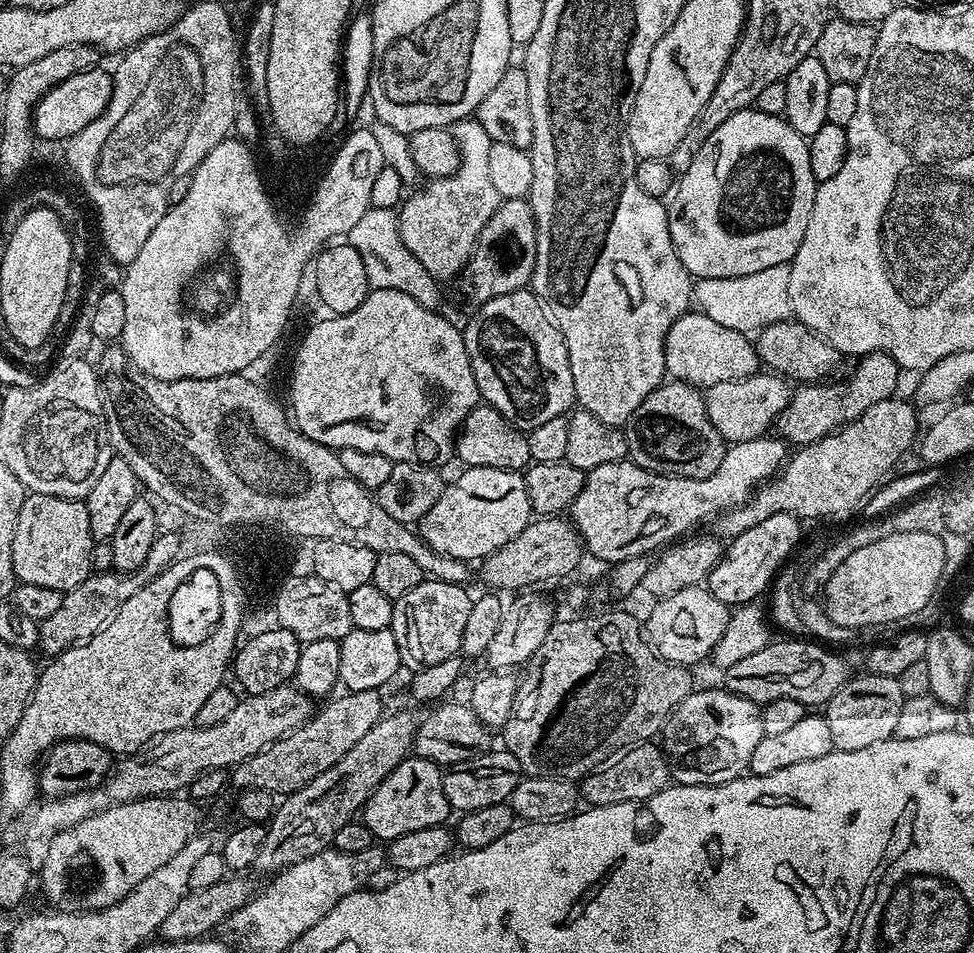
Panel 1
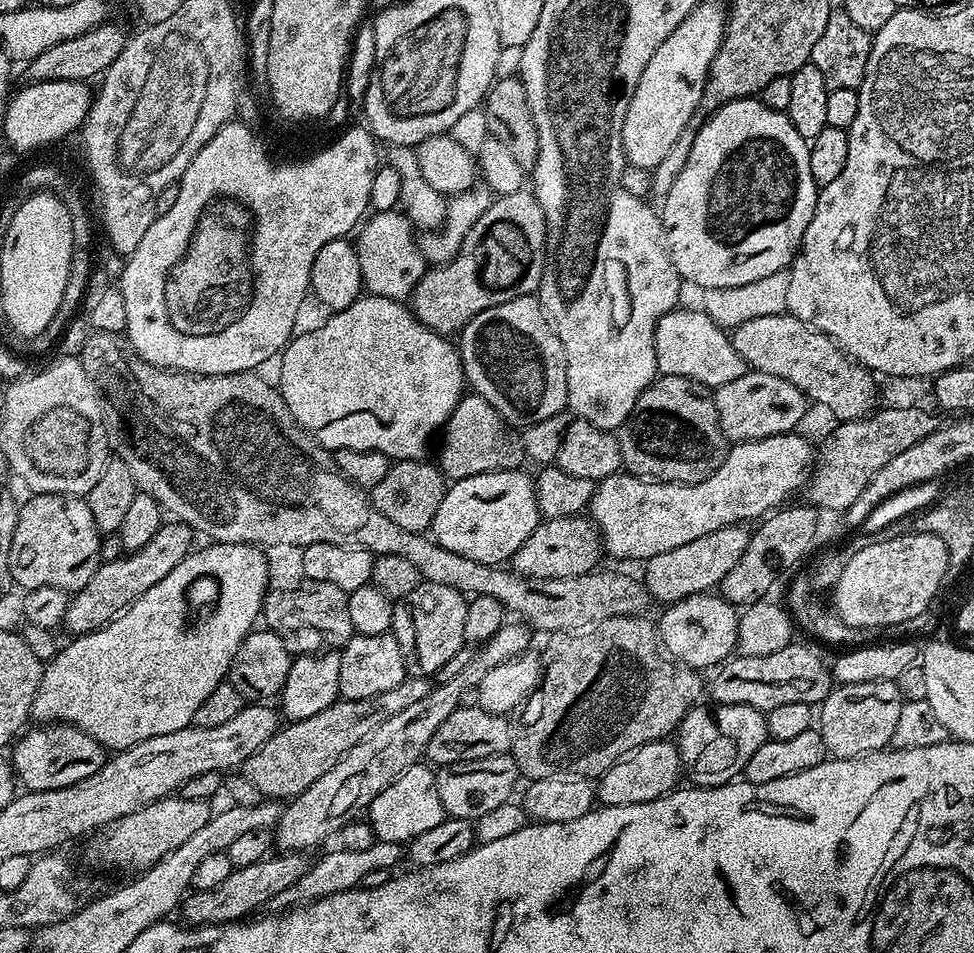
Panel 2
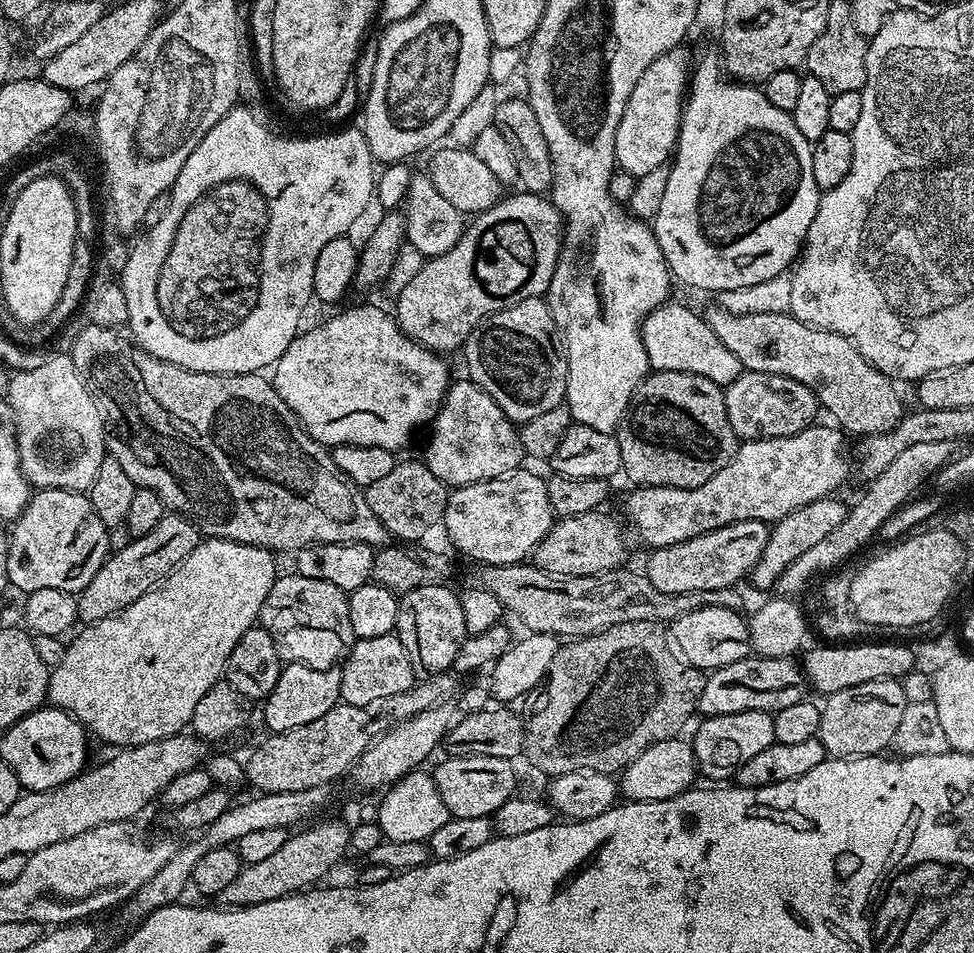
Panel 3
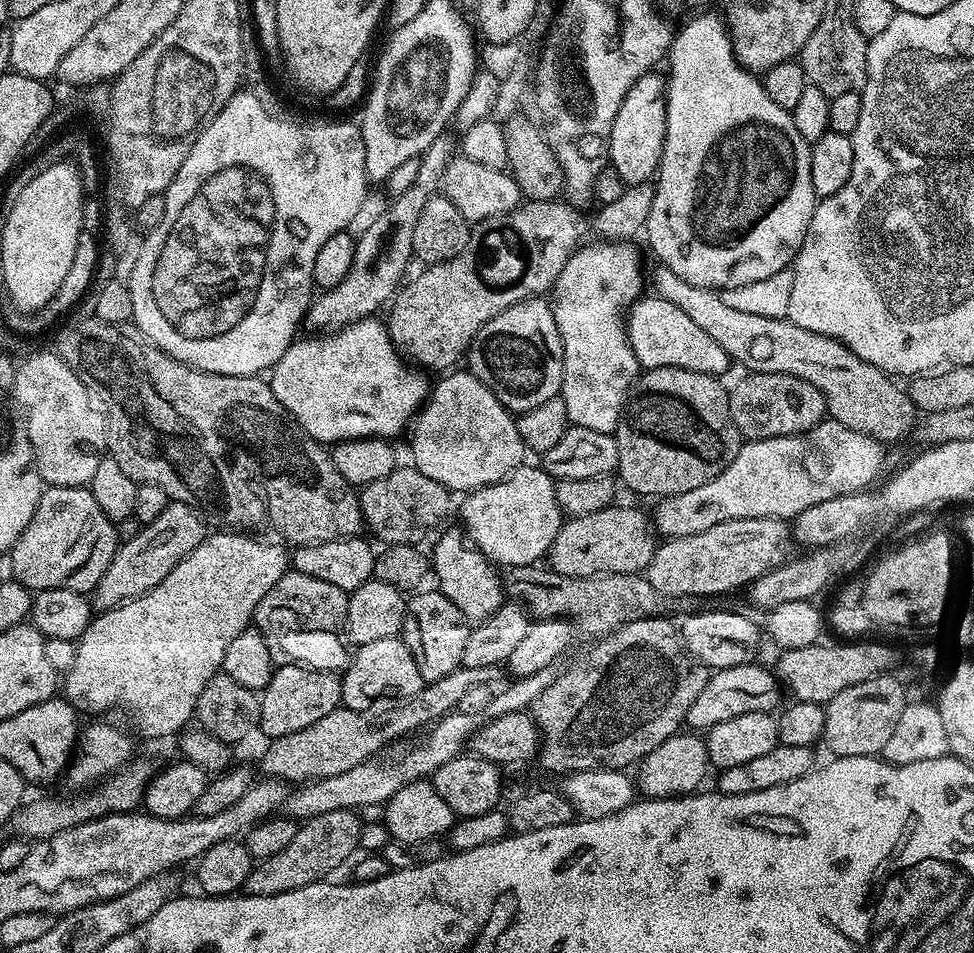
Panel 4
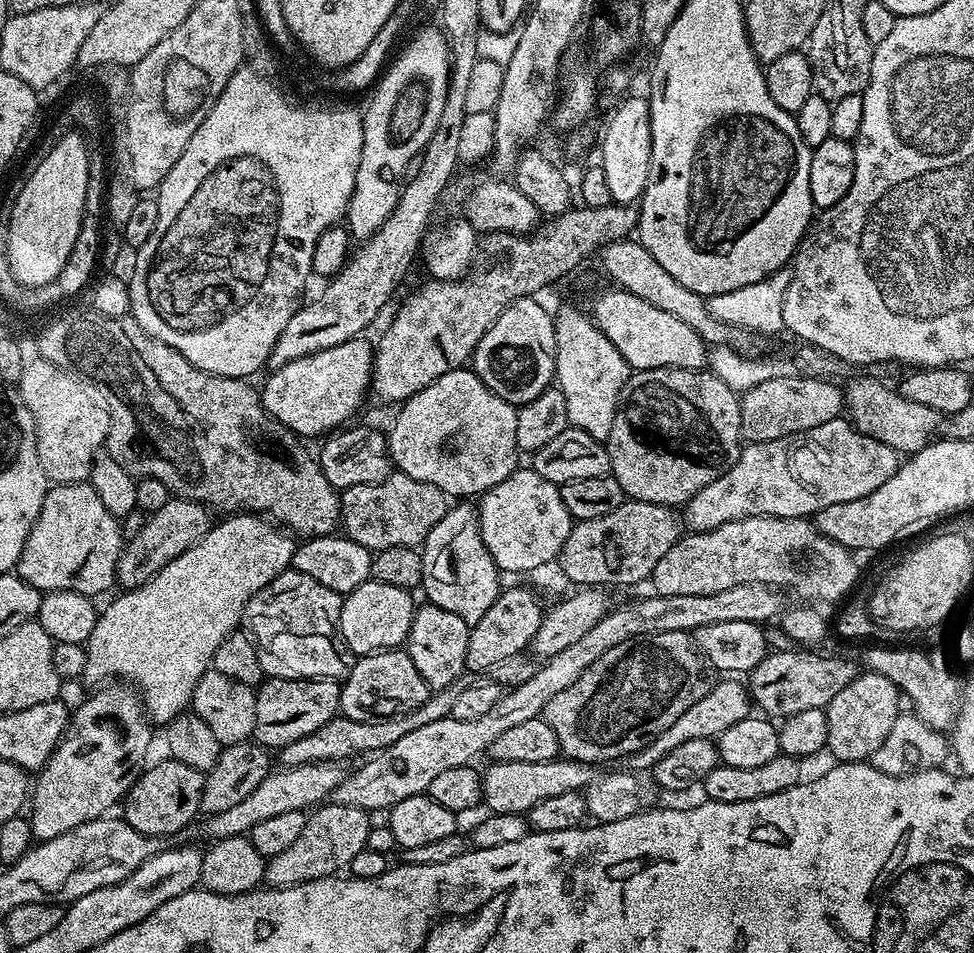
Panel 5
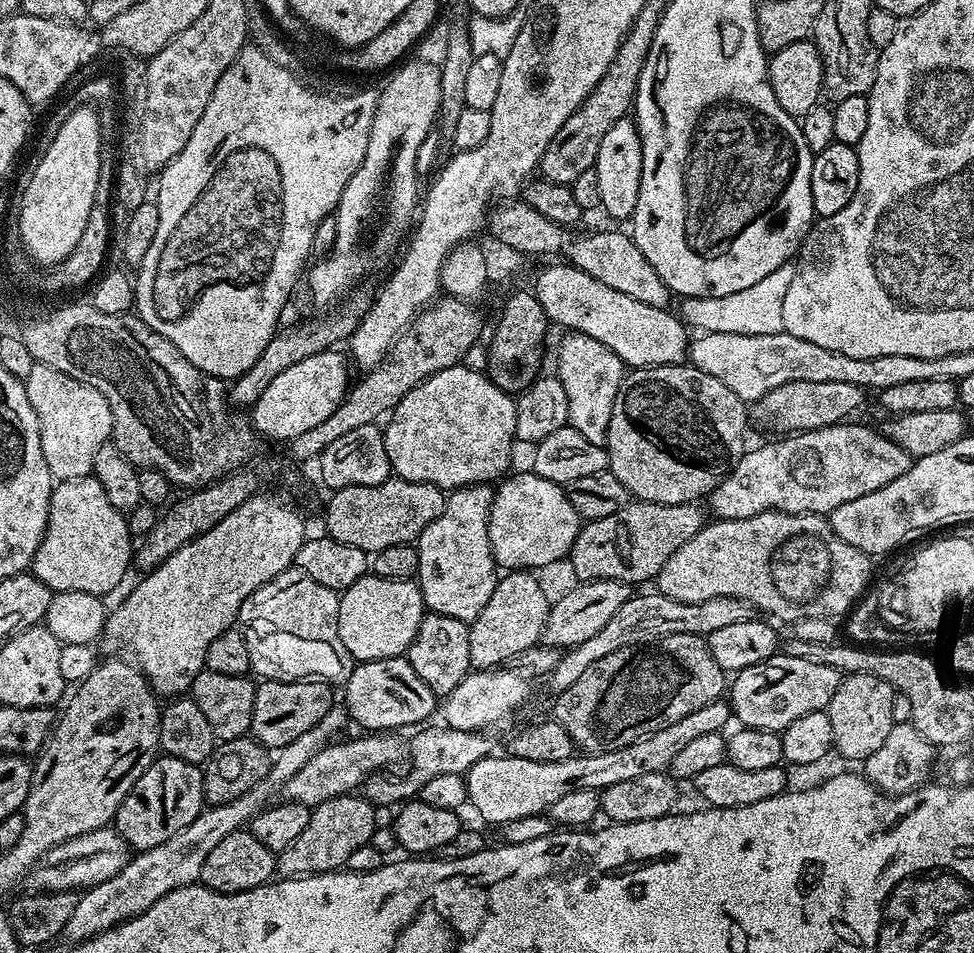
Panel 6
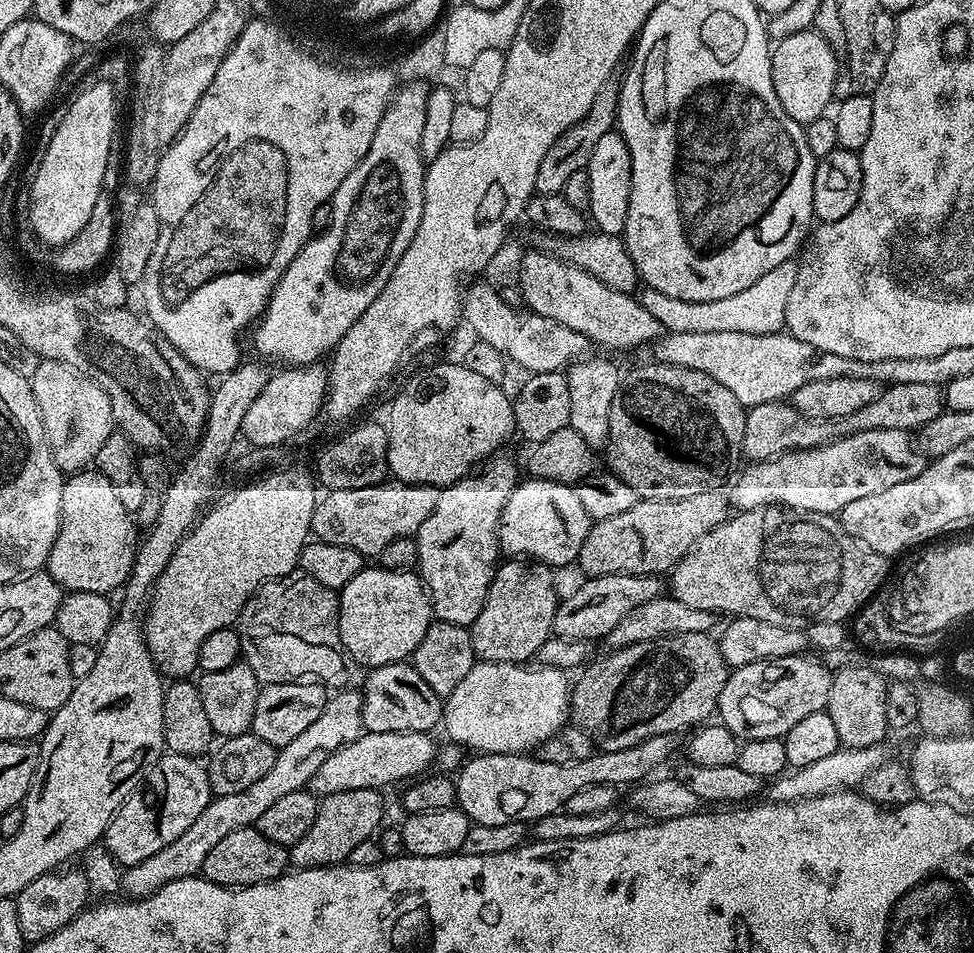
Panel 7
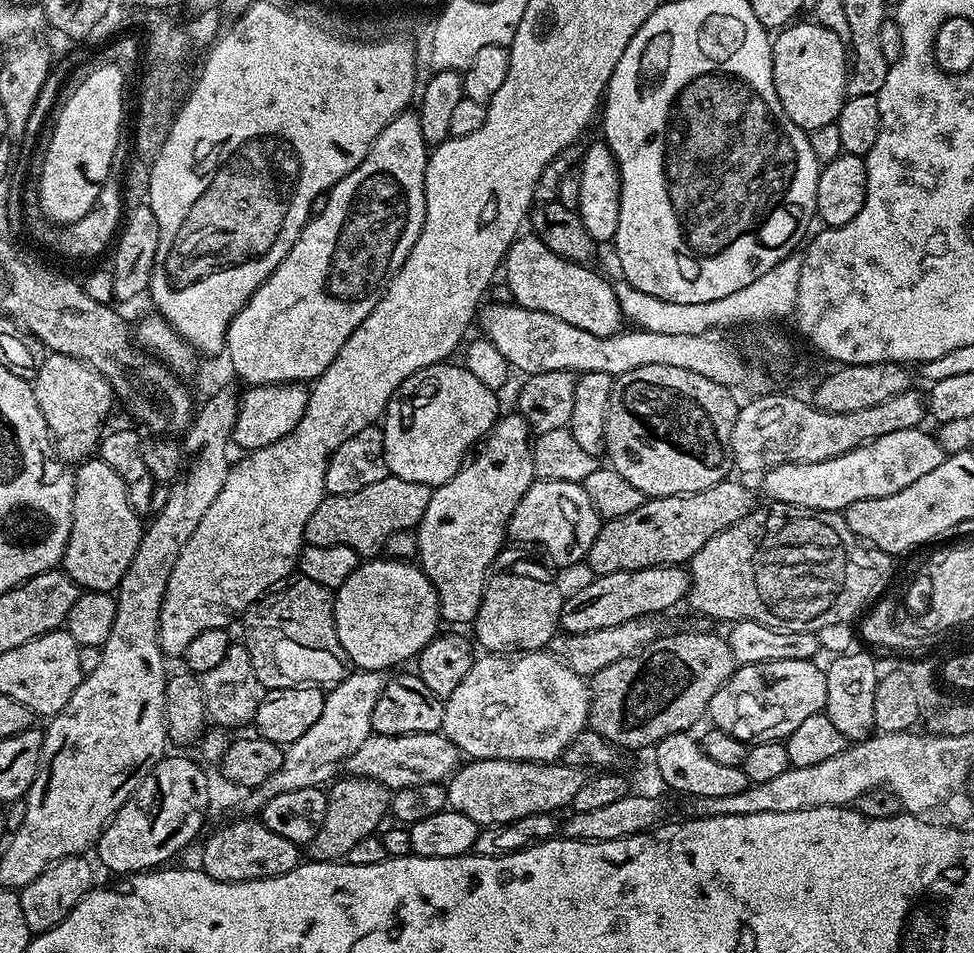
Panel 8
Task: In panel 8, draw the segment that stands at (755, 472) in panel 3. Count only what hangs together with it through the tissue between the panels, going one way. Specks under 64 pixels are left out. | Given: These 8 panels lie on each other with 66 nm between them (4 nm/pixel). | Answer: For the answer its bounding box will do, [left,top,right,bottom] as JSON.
[763,427,946,513]

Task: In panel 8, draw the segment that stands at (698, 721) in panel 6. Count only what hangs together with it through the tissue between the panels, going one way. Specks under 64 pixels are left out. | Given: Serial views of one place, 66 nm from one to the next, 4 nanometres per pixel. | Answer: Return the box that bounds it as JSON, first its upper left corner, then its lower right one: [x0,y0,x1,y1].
[446,759,585,826]

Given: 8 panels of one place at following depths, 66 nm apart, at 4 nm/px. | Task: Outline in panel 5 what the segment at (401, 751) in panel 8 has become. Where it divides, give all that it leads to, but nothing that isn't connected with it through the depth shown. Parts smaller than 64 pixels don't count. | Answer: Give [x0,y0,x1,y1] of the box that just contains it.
[204,760,346,842]

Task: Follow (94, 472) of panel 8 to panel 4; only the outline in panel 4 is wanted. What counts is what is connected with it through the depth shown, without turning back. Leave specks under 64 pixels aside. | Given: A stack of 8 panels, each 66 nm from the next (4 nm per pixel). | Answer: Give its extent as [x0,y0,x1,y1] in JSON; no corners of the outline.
[10,486,117,594]

